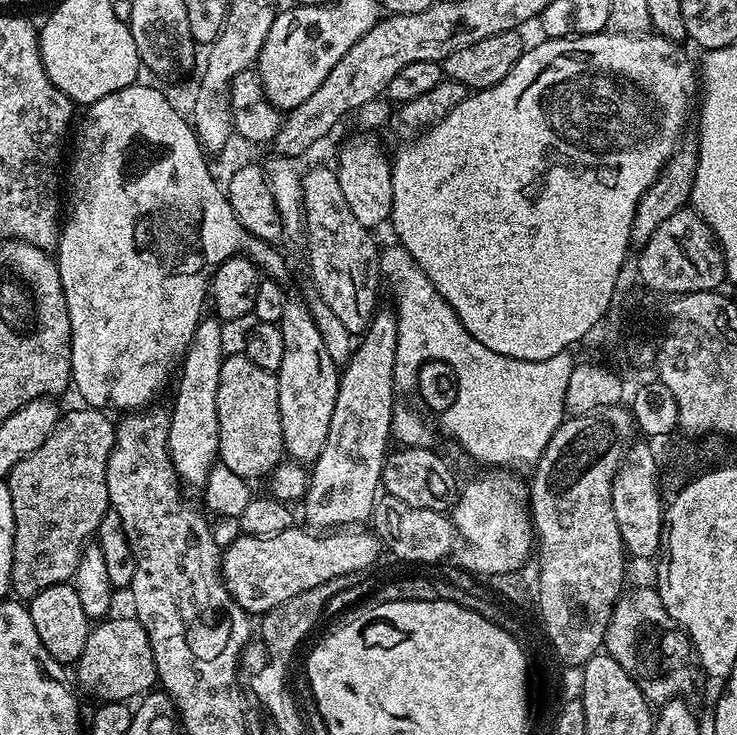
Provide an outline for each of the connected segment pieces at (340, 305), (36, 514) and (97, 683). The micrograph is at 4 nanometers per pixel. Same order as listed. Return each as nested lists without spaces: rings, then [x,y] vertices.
[[[312,168],[303,173],[302,202],[304,203],[304,226],[306,240],[308,236],[308,268],[312,271],[312,280],[316,283],[315,291],[334,310],[334,315],[340,319],[342,326],[353,334],[363,334],[367,330],[372,315],[376,312],[378,301],[376,291],[382,288],[380,274],[380,249],[381,245],[369,229],[354,218],[350,211],[350,202],[346,202],[346,194],[342,194],[342,186],[338,182],[335,171],[329,168]]]
[[[91,406],[79,407],[73,412],[65,411],[50,438],[46,438],[34,454],[22,458],[22,462],[18,462],[6,477],[10,506],[14,506],[11,591],[20,598],[36,596],[46,590],[46,586],[69,583],[85,544],[95,537],[102,518],[110,510],[106,470],[112,447],[116,444],[116,424],[108,417],[111,415],[107,411]]]
[[[134,616],[99,621],[89,629],[83,654],[74,666],[74,678],[88,692],[96,692],[103,701],[131,701],[132,697],[145,695],[157,685],[157,666],[154,664],[153,648],[150,646],[148,632]]]

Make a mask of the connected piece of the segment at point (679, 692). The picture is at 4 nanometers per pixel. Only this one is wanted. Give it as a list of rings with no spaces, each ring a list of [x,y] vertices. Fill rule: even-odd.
[[[655,587],[630,592],[621,595],[616,601],[606,630],[604,648],[608,655],[614,658],[614,662],[618,662],[618,666],[622,666],[622,670],[626,670],[630,678],[634,678],[638,690],[642,690],[649,704],[661,706],[671,700],[687,697],[687,692],[692,688],[692,664],[694,668],[694,649],[688,633],[680,629],[678,622],[674,622],[670,614],[666,614],[666,606],[662,606],[662,598]]]

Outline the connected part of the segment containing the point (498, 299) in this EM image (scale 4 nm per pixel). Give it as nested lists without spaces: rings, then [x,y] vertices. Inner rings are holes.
[[[611,30],[603,32],[595,32],[593,36],[569,36],[567,38],[544,38],[541,44],[529,47],[523,54],[522,58],[518,58],[518,62],[514,62],[514,66],[510,70],[510,74],[506,74],[506,78],[502,78],[502,82],[498,82],[493,88],[481,88],[473,91],[462,102],[458,102],[458,106],[454,106],[454,110],[450,110],[450,114],[446,114],[444,120],[440,120],[436,124],[431,125],[427,130],[421,131],[420,136],[413,144],[408,144],[401,150],[397,156],[391,161],[392,165],[392,181],[394,182],[394,206],[392,207],[392,215],[390,217],[390,228],[396,231],[395,239],[404,247],[406,251],[414,258],[414,262],[420,269],[428,275],[430,282],[434,282],[434,286],[438,290],[438,294],[442,294],[442,298],[446,298],[446,302],[458,314],[458,318],[462,322],[462,326],[466,326],[466,330],[478,342],[482,342],[489,350],[494,350],[497,354],[509,356],[510,358],[528,359],[528,360],[544,360],[552,358],[559,352],[571,349],[571,344],[576,344],[592,327],[595,329],[601,323],[607,308],[611,304],[613,297],[617,295],[616,279],[620,276],[620,267],[624,264],[624,259],[630,253],[630,226],[634,222],[634,210],[638,206],[638,202],[642,198],[642,194],[646,194],[649,186],[658,178],[658,174],[664,168],[672,153],[676,151],[681,143],[682,137],[685,135],[684,123],[688,120],[688,107],[692,104],[692,95],[698,92],[698,72],[688,61],[688,56],[683,52],[681,45],[677,41],[670,40],[666,36],[657,36],[655,34],[621,34]]]

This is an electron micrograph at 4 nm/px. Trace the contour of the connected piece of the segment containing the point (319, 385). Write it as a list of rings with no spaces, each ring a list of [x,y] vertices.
[[[289,299],[278,327],[284,343],[282,366],[276,376],[284,450],[293,461],[308,466],[320,457],[326,446],[330,414],[334,414],[334,402],[338,398],[341,369],[326,351],[312,311],[303,299]]]

